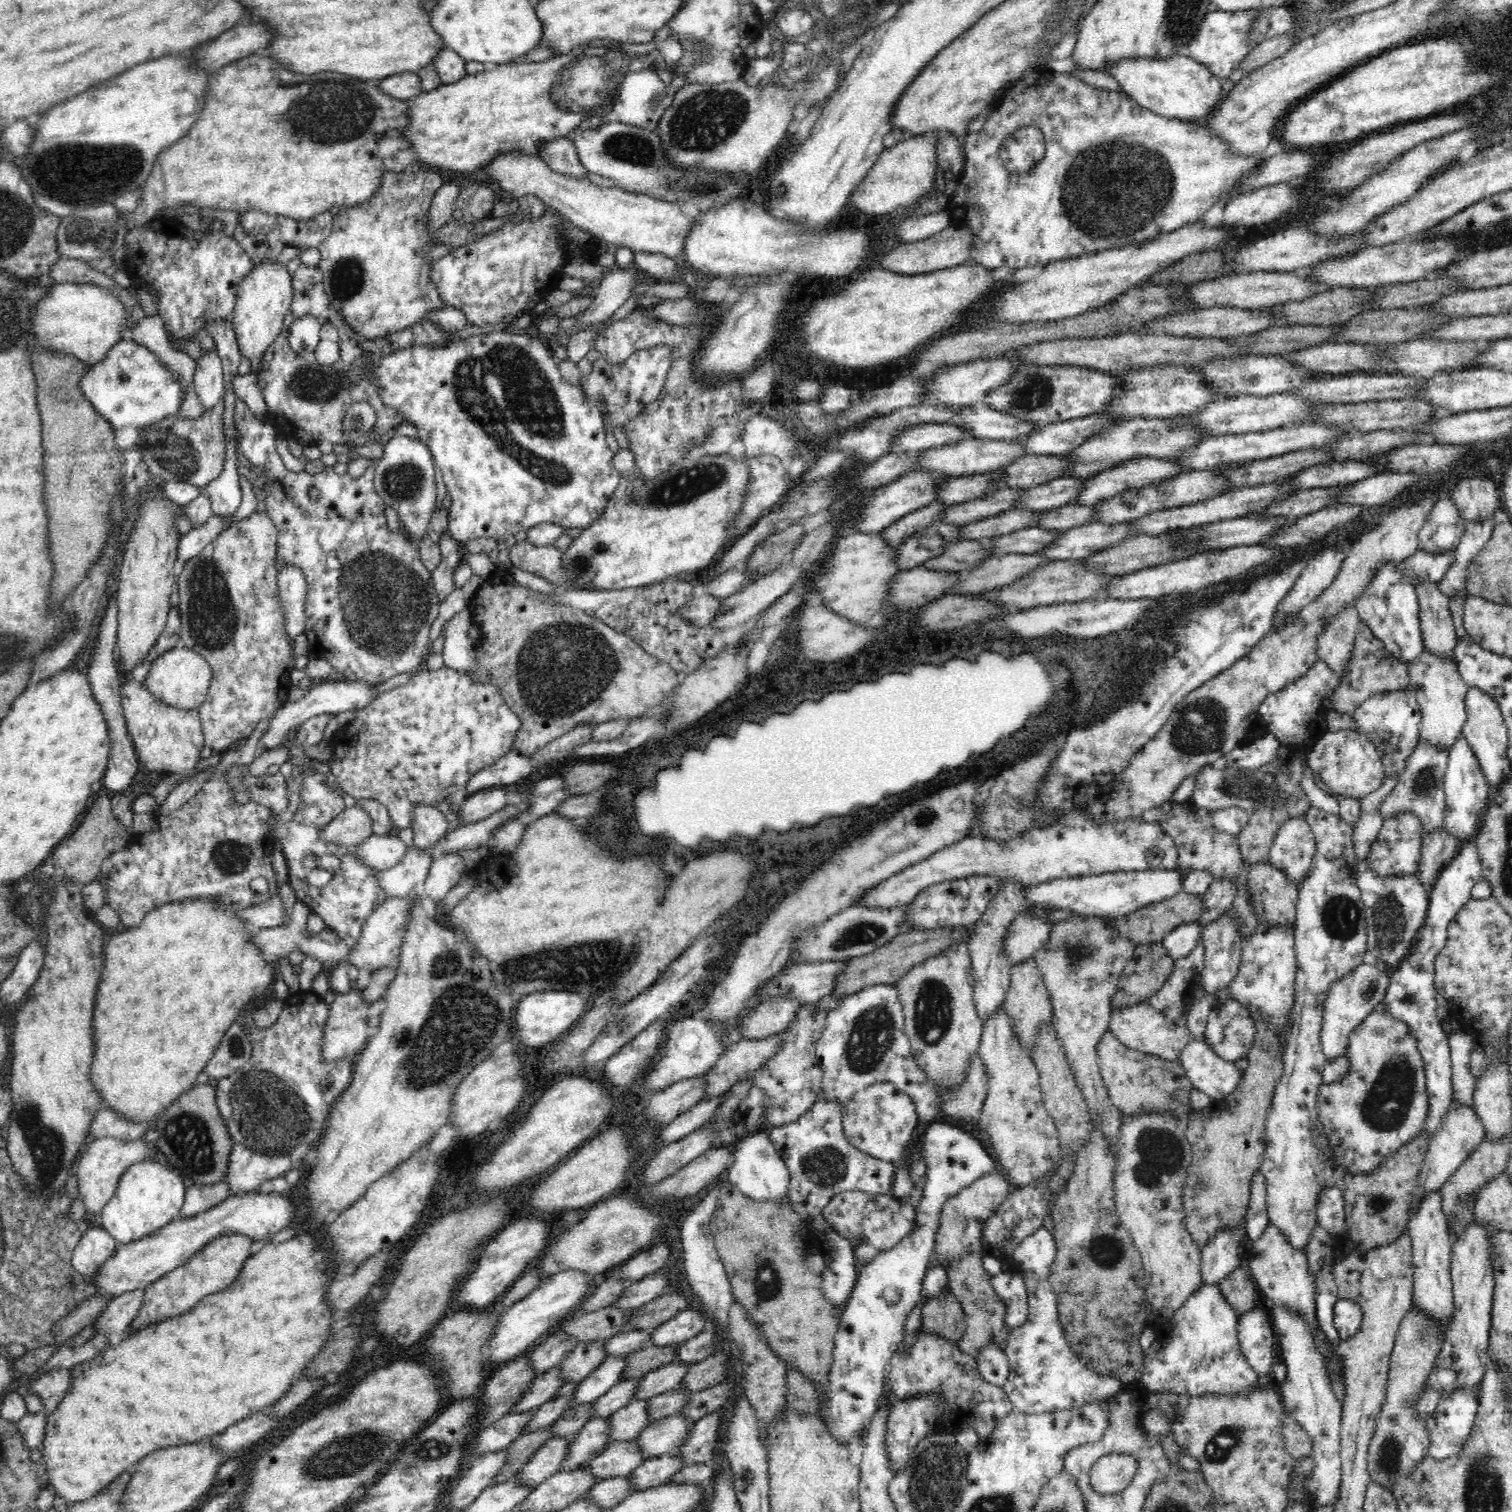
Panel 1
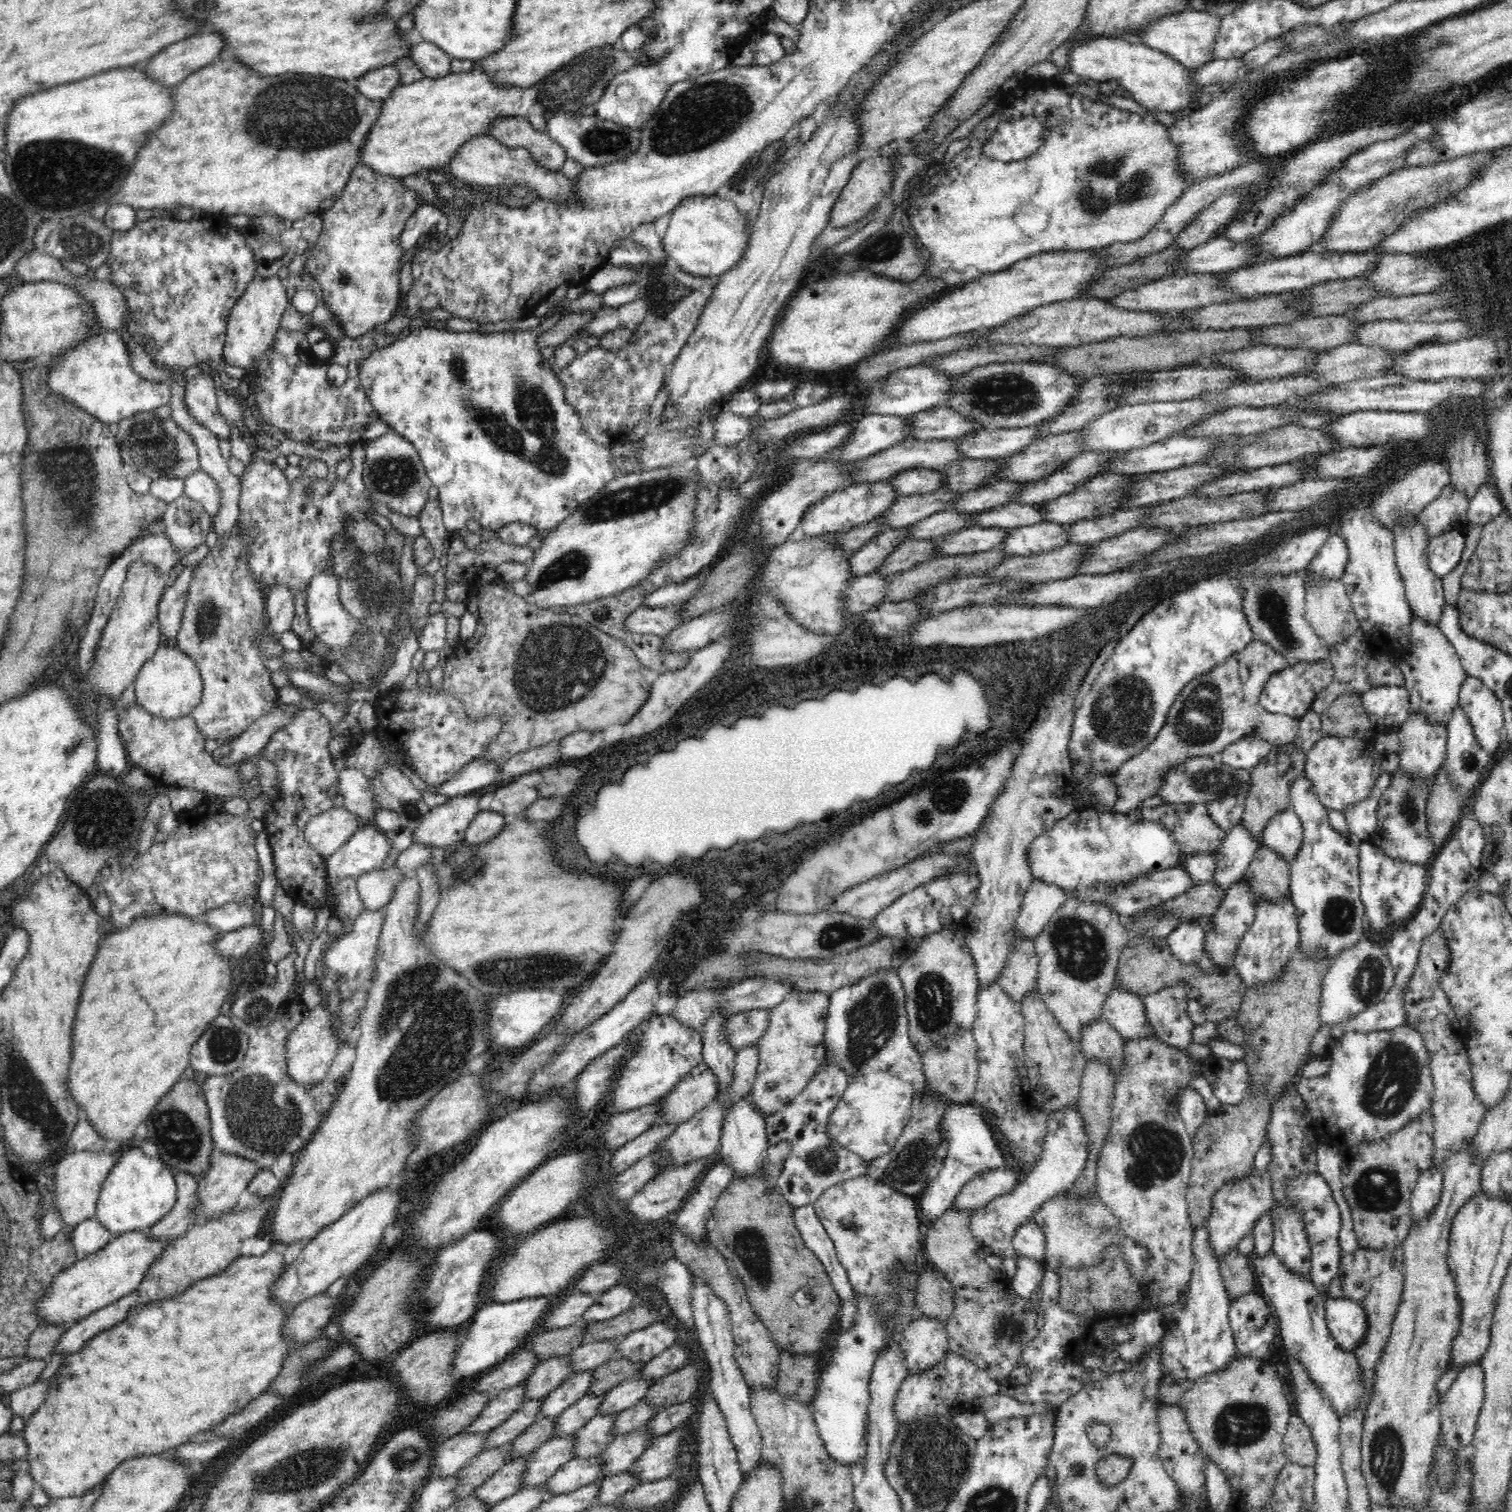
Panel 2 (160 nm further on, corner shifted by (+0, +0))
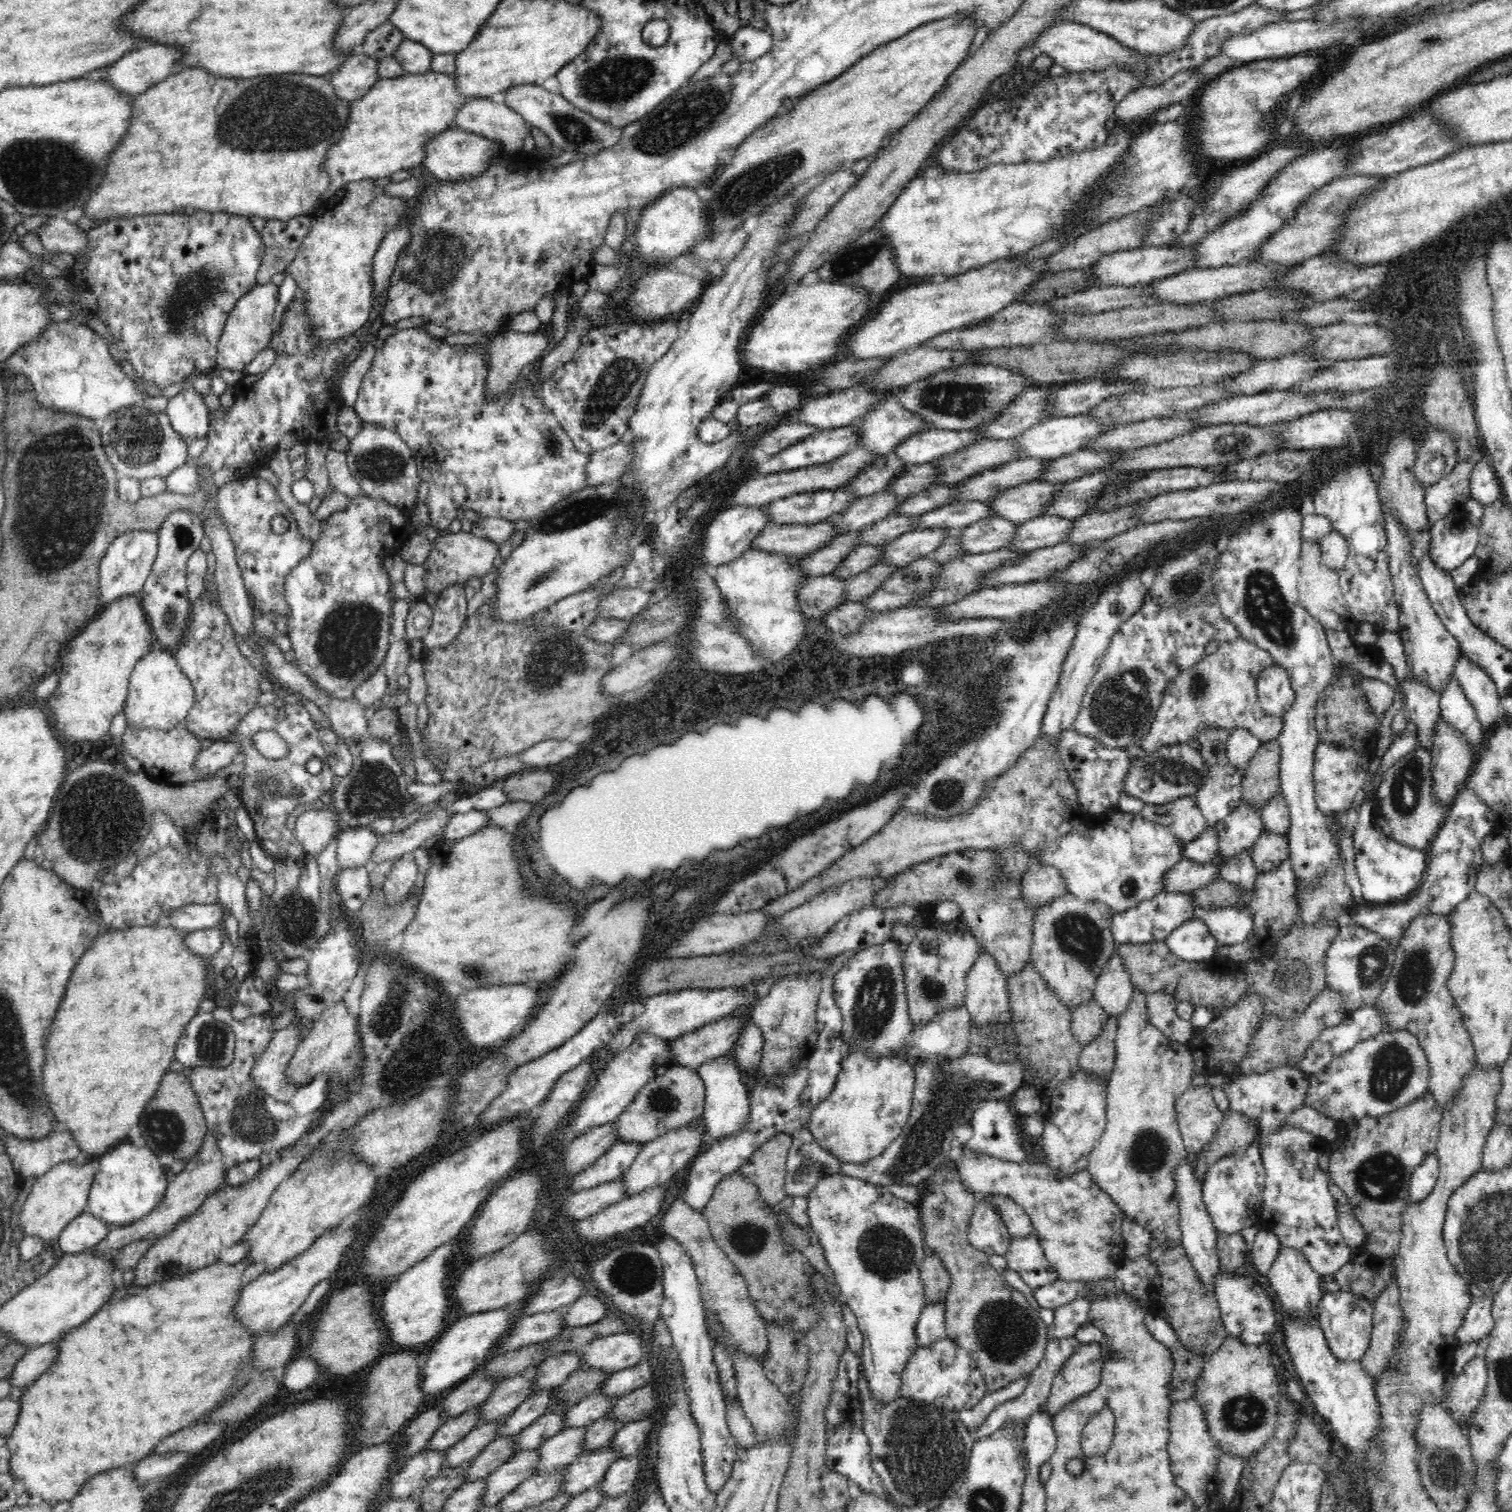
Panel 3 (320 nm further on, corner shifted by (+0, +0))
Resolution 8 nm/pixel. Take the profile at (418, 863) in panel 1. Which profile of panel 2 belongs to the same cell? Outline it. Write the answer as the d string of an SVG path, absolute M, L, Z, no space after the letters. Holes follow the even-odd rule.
M394 863L389 869L380 868L357 877L356 888L365 909L374 911L385 908L394 894L396 885L401 883L404 876Z

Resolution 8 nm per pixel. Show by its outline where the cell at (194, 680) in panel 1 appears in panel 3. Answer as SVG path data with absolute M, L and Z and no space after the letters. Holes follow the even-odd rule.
M154 648L133 668L125 700L124 716L129 726L170 730L178 725L185 725L194 701L194 687L178 666L174 653Z

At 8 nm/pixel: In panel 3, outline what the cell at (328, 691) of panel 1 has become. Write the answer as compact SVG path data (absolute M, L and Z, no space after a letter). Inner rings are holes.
M214 740L208 748L202 749L196 756L194 770L211 776L217 770L232 764L238 755L240 755L240 745L237 742Z

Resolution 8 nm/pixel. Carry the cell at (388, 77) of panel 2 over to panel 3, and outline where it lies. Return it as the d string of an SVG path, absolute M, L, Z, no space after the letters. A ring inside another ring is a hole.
M361 52L344 57L336 72L323 76L342 100L357 101L373 87L378 79L378 61Z

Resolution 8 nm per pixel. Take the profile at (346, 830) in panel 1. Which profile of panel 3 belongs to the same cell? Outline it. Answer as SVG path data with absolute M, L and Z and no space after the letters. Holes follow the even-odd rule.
M321 807L319 810L310 809L300 814L295 821L296 838L305 850L314 858L326 845L337 838L344 825L340 822L339 816L333 809Z

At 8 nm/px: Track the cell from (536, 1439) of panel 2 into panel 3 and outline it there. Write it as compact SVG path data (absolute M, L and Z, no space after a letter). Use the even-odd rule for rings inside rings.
M516 1434L512 1437L498 1437L490 1442L476 1458L469 1460L464 1483L485 1480L490 1472L494 1472L498 1466L506 1464L508 1459L516 1456L514 1455L516 1438L518 1438Z

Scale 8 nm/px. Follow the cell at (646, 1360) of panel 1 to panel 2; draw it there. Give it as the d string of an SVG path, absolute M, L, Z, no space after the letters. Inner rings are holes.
M612 1358L604 1364L593 1369L593 1379L587 1388L590 1396L603 1396L611 1388L614 1388L620 1381L636 1378L641 1372L645 1362L632 1362L631 1360L618 1360Z

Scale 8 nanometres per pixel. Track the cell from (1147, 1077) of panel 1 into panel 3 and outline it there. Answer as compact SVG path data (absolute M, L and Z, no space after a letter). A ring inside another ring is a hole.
M1095 999L1080 1004L1071 1012L1071 1026L1074 1037L1082 1046L1090 1044L1094 1038L1100 1036L1102 1028L1108 1020L1109 1014L1104 1012Z

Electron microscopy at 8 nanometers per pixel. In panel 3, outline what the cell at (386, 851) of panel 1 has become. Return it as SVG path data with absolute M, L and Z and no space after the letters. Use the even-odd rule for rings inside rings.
M345 826L337 836L337 864L339 868L367 866L378 843L375 831L368 826Z

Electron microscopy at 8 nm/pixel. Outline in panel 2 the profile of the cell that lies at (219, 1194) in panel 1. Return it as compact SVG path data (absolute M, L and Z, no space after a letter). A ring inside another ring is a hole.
M179 1172L175 1175L177 1182L177 1201L173 1209L165 1214L156 1224L145 1232L152 1240L168 1240L185 1233L192 1225L197 1207L197 1180L191 1174Z

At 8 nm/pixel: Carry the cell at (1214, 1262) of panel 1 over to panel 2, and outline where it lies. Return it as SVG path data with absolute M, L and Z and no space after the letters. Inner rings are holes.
M1250 1169L1243 1177L1226 1181L1213 1196L1212 1210L1208 1218L1208 1231L1210 1231L1210 1245L1216 1257L1228 1254L1232 1248L1237 1248L1244 1236L1252 1230L1260 1220L1262 1214L1270 1212L1274 1206L1272 1197L1272 1179L1268 1169Z

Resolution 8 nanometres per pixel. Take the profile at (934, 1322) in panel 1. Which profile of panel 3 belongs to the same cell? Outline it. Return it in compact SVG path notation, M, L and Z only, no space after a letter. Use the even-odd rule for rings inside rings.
M928 1253L921 1265L921 1279L927 1303L944 1303L951 1285L951 1278L942 1260Z

